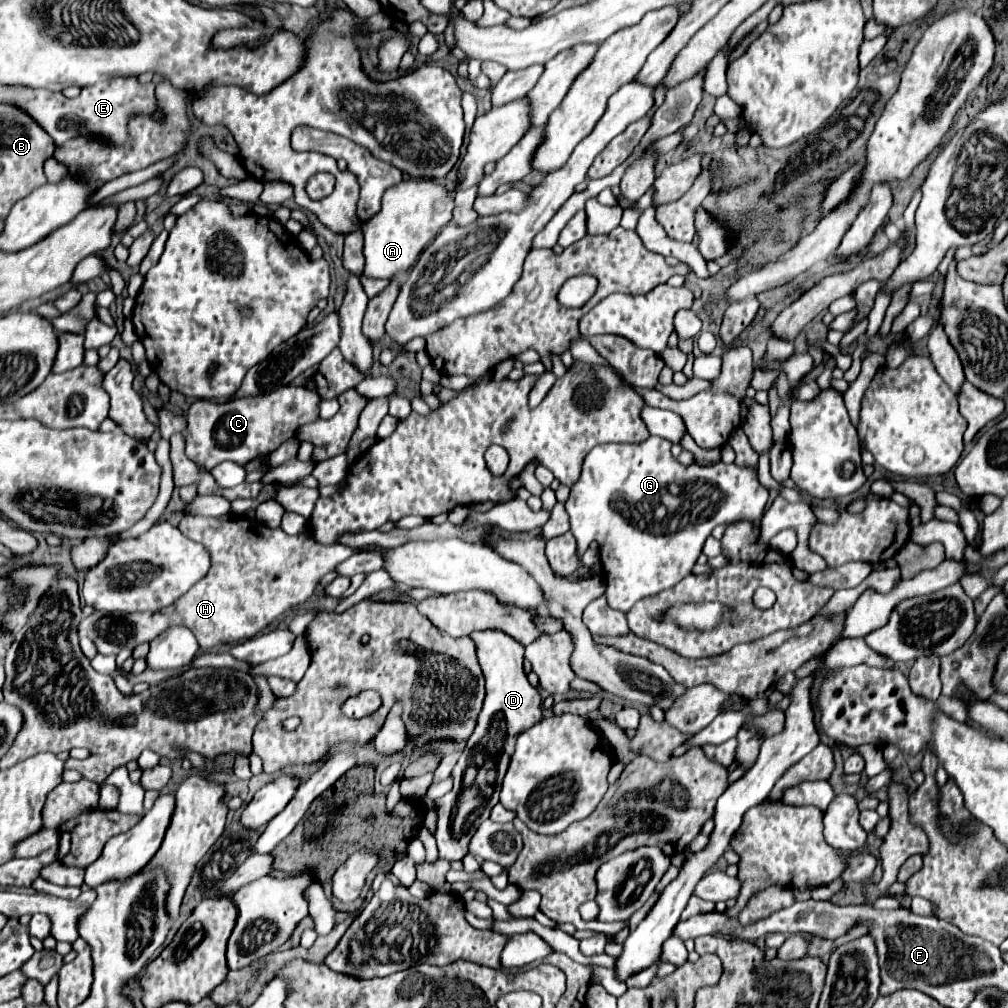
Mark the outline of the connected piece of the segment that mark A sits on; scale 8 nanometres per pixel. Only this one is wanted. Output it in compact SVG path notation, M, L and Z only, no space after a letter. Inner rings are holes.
M407 179L389 187L381 199L381 211L361 225L361 231L365 233L365 271L363 273L375 279L391 279L397 273L409 271L415 265L421 251L435 239L439 229L453 219L453 209L455 209L455 203L449 189L431 179Z

